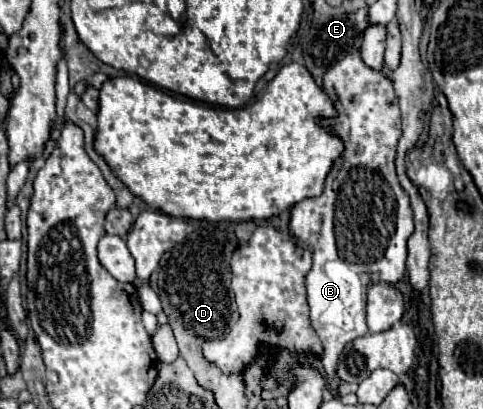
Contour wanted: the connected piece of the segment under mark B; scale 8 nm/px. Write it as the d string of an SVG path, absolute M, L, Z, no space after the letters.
M359 52L347 54L341 62L337 62L323 76L323 92L331 98L337 116L329 120L319 120L319 124L333 136L337 136L345 150L333 162L325 178L325 188L321 196L305 198L291 208L289 216L289 232L305 242L313 254L313 266L305 276L307 300L311 310L311 326L317 332L323 344L323 366L327 376L335 376L335 362L343 352L343 346L353 338L365 336L365 298L369 286L375 282L397 284L405 278L405 260L407 260L407 240L413 234L413 214L407 202L407 194L399 186L395 178L395 146L401 134L401 118L399 118L399 100L395 98L391 80L381 72L371 70Z

